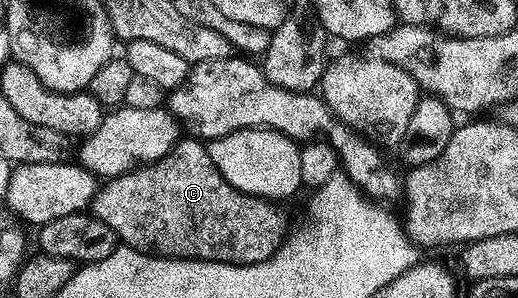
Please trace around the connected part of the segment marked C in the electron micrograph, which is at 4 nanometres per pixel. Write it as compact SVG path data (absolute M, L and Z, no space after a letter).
M198 138L180 139L171 152L165 154L157 162L145 164L142 168L134 168L133 171L120 176L112 176L104 184L107 185L104 188L102 185L96 191L95 197L91 199L89 205L91 215L101 218L101 222L105 222L105 226L109 226L109 230L113 230L115 237L126 247L136 248L139 252L144 252L146 256L166 256L169 260L212 260L222 264L256 264L269 259L289 235L287 220L283 217L282 210L279 209L282 207L270 200L262 200L260 196L250 196L244 192L238 192L236 188L229 186L229 182L225 182L225 178L217 170L217 166L213 166L213 158L209 158L207 153L207 144Z

